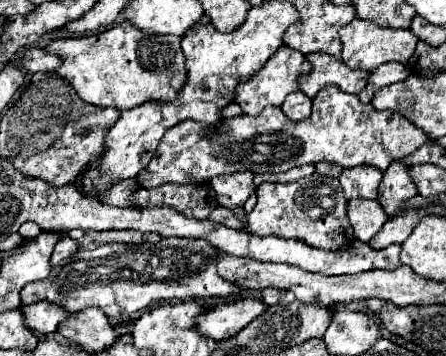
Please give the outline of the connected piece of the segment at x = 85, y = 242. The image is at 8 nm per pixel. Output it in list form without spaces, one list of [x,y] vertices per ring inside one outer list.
[[[72,229],[68,233],[70,239],[78,243],[80,249],[94,249],[106,243],[158,243],[162,237],[158,233],[140,233],[140,231],[82,231],[82,229]]]

